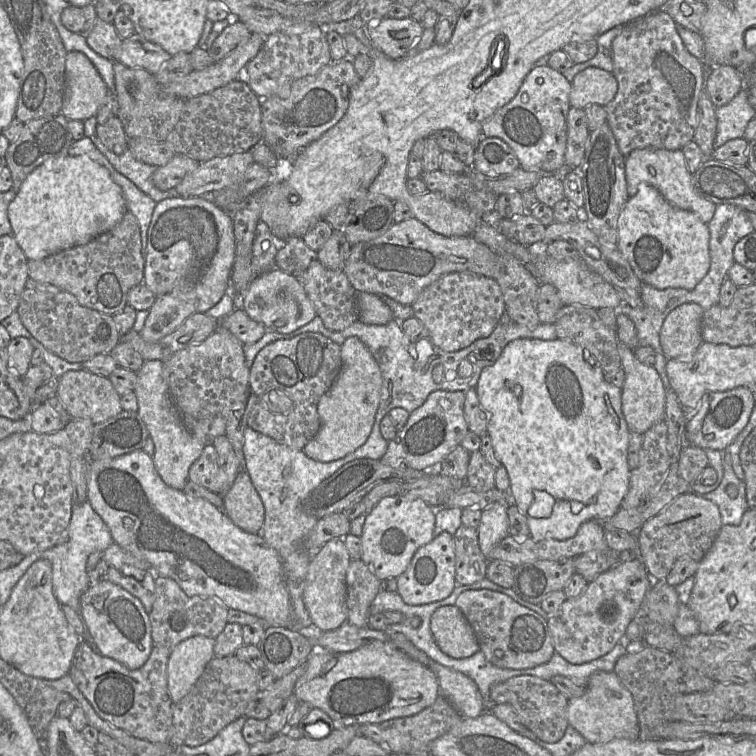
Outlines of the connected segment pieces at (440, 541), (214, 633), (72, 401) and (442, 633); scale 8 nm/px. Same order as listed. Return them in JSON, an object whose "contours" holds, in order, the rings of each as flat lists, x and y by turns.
{"contours":[[[442,532,419,547,407,569,397,577,397,592,408,605,424,605,447,598,456,586,454,539]],[[156,576,155,601,148,615,153,644,171,651,180,642,193,636,215,639,227,624,227,613,228,608,219,601,201,596,188,596,173,579]],[[71,370,58,378,56,396,71,418,88,418,99,424,123,411,121,396,108,377,86,370]],[[455,604,437,608,430,628,440,650,452,658,468,658,480,650,471,625]]]}

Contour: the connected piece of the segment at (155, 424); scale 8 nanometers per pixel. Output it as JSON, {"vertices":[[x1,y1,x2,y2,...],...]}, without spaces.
{"vertices":[[145,361,137,372,134,393,138,402,138,415,146,425,154,443,152,457,156,471,166,485,183,490,188,480,189,468,200,457,206,442,195,438,184,426,164,378,163,362]]}

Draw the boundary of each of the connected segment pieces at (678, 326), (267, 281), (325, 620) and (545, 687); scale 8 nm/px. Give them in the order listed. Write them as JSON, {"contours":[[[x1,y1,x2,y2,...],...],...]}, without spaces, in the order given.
{"contours":[[[685,303,666,317,660,331,660,345,668,360,689,358,704,342,701,334,704,312,696,303]],[[273,268,255,277,248,285,242,300,242,310,254,321,264,325,267,331,288,334,306,325,316,316,315,308,296,277]],[[334,538,326,542,312,556,305,579,303,600,313,627,317,631,335,630,347,622,346,574,350,562,343,538]],[[516,676,493,685,490,689,490,702,489,710,496,704,511,706,525,727,543,742,556,743,560,741,568,727,568,699,550,681,535,676]]]}

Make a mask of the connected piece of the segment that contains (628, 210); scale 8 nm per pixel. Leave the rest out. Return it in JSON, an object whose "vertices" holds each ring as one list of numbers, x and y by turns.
{"vertices":[[646,182,638,185,637,193,628,198,618,217,617,246,620,252,628,260,640,281,657,289,694,289,710,267,709,242,708,224,697,214,672,205,655,187]]}

